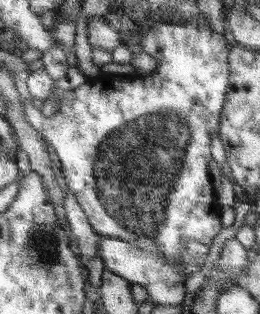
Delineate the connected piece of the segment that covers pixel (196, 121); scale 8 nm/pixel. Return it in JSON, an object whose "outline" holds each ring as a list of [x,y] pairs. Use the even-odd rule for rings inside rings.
{"outline":[[[195,18],[180,22],[167,21],[165,23],[155,22],[153,25],[150,24],[149,29],[140,35],[138,45],[141,47],[141,51],[153,56],[153,59],[157,62],[157,69],[152,74],[144,75],[143,85],[139,85],[139,81],[105,81],[103,83],[103,79],[99,79],[95,83],[95,91],[93,91],[93,85],[89,85],[89,81],[87,81],[74,90],[62,92],[58,112],[49,117],[39,113],[37,105],[31,105],[29,100],[22,99],[24,101],[25,119],[28,119],[28,122],[44,137],[45,141],[55,149],[55,153],[57,153],[57,157],[61,162],[68,190],[85,213],[88,223],[93,228],[96,236],[123,238],[133,243],[141,237],[151,239],[156,243],[158,251],[166,255],[167,261],[178,261],[178,266],[181,267],[181,279],[187,281],[193,273],[201,269],[203,257],[207,257],[207,253],[209,253],[211,239],[221,229],[222,222],[219,221],[221,205],[215,199],[217,192],[211,184],[207,167],[209,167],[212,160],[210,152],[212,137],[215,135],[215,138],[219,140],[220,118],[230,85],[229,63],[227,63],[227,55],[230,55],[229,45],[227,45],[223,34],[217,35],[215,28],[210,26],[207,21]]]}

